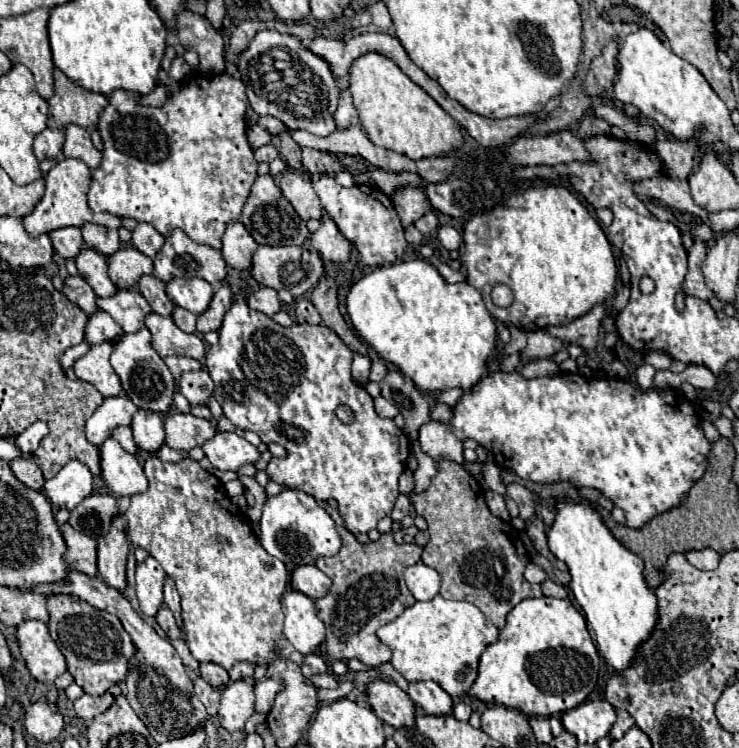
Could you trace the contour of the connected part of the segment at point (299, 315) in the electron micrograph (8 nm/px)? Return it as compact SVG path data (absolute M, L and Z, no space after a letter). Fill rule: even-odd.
M307 298L295 302L295 318L299 324L321 324L321 316Z

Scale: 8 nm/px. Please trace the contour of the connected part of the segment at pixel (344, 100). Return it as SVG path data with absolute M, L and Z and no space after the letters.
M347 90L341 92L339 106L337 106L337 112L335 112L335 120L337 120L339 128L349 128L351 124L357 124L357 110L355 110L353 100L351 100Z

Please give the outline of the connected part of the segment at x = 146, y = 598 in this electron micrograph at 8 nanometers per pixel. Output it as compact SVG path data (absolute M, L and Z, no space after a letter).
M147 556L145 562L137 564L135 580L137 580L137 598L141 612L145 616L155 616L159 606L163 604L165 570L153 556Z

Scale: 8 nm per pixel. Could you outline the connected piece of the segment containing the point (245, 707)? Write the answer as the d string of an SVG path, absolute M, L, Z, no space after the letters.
M237 680L229 682L221 690L221 706L219 706L219 722L227 732L243 730L249 716L255 712L255 694L249 682Z

